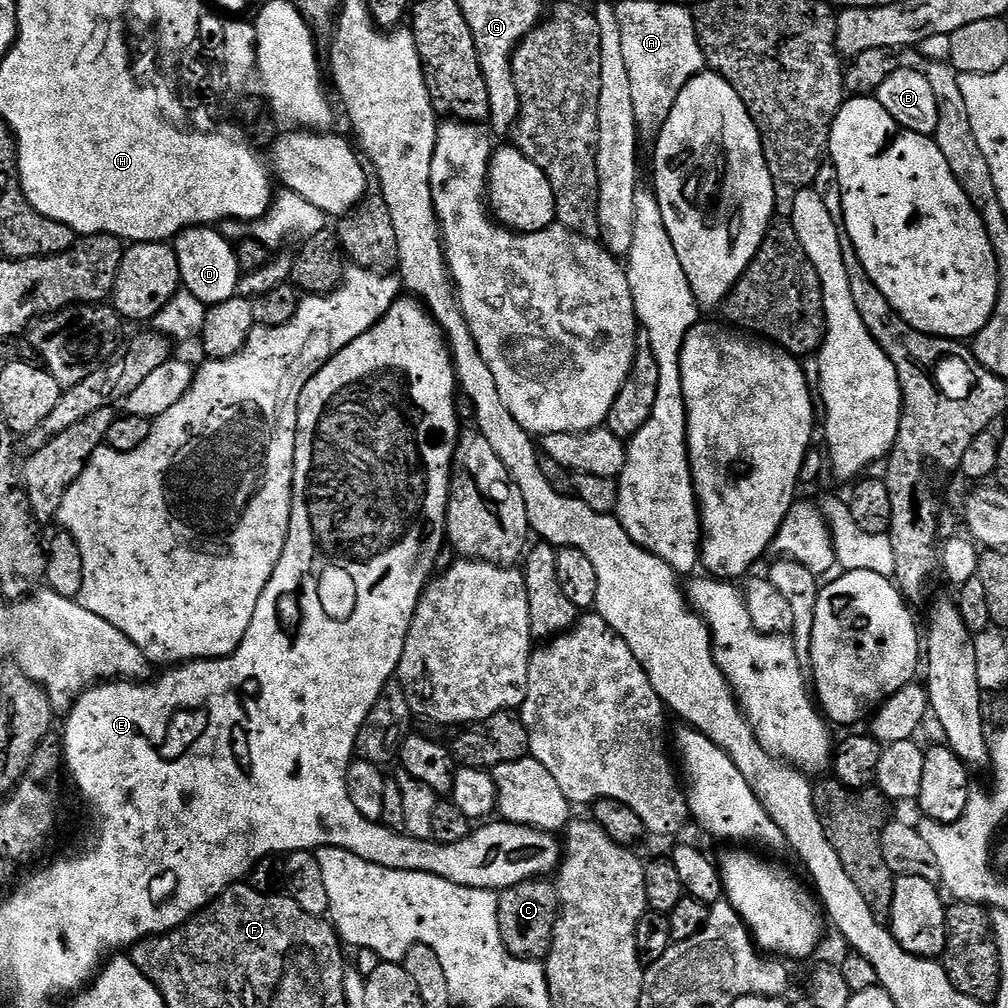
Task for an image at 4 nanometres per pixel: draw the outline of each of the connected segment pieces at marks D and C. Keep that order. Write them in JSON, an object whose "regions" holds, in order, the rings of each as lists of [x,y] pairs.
{"regions":[[[[212,226],[188,228],[172,242],[178,258],[181,287],[208,308],[231,300],[236,295],[237,282],[242,275],[233,243],[216,231]]],[[[537,878],[518,882],[499,893],[498,926],[506,950],[519,960],[543,961],[552,945],[556,920],[560,917],[560,899],[551,879]]]]}

